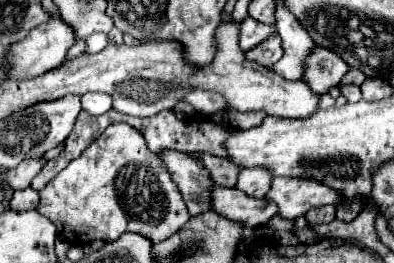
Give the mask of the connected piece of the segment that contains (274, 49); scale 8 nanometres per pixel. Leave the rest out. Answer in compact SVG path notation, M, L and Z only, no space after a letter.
M271 34L265 42L257 44L253 50L247 50L245 58L271 68L281 58L281 38L279 38L279 34Z

